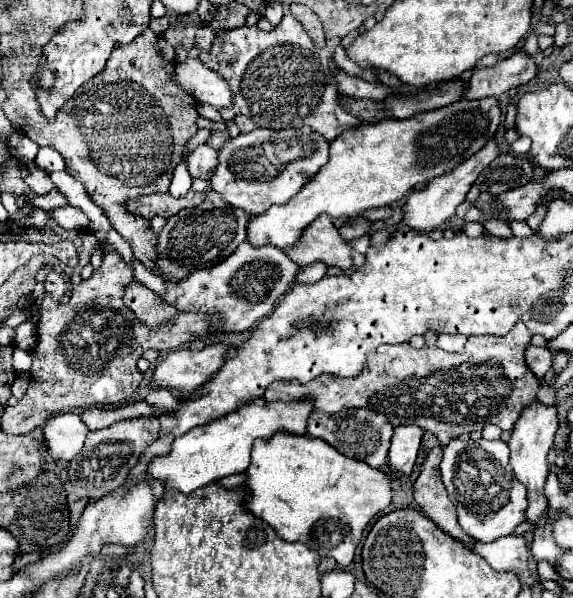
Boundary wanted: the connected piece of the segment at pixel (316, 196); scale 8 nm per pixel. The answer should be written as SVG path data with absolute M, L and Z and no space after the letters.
M497 98L459 100L443 110L419 112L411 118L387 118L345 130L331 142L329 162L309 180L287 204L275 204L265 214L251 216L247 242L251 246L275 246L279 250L299 244L303 230L321 214L353 220L365 210L401 200L415 184L425 184L447 174L463 160L471 158L495 134L501 122Z

